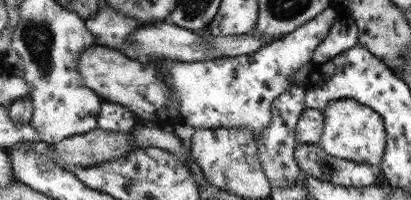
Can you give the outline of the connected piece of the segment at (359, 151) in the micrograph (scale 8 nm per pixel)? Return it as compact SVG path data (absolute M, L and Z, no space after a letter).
M353 99L333 100L327 103L322 112L325 124L319 145L323 151L331 156L361 164L380 165L387 146L387 132L381 115Z

